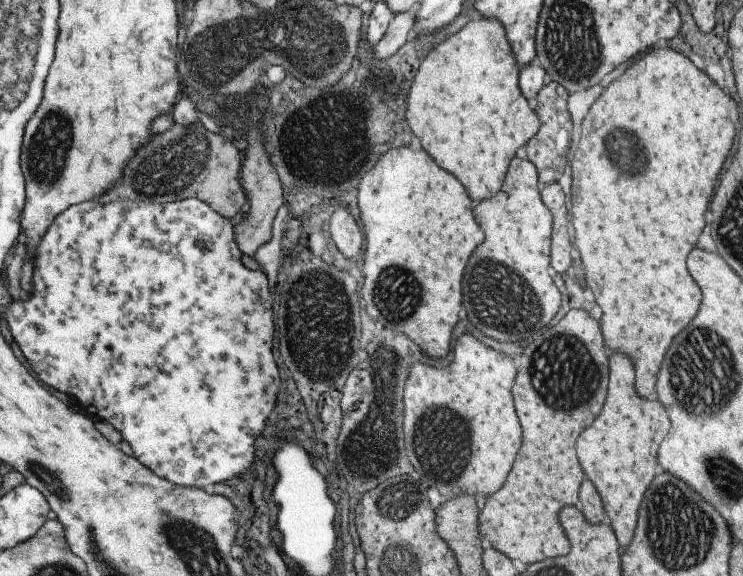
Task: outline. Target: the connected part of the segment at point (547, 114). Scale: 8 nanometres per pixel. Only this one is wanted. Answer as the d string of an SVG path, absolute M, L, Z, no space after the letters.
M548 80L548 82L545 82L541 87L541 90L537 92L536 101L532 106L535 116L539 119L540 125L535 136L532 136L527 140L527 144L525 145L526 159L530 160L531 164L537 169L537 172L540 174L538 181L542 184L556 183L561 177L561 174L563 174L563 168L566 163L565 156L567 154L567 146L569 146L569 140L571 140L571 130L573 127L571 119L569 118L569 113L567 112L567 97L568 92L562 86L559 86L556 82Z

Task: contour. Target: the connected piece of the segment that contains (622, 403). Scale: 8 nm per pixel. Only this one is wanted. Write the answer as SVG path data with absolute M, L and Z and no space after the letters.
M619 352L609 356L609 388L603 408L593 424L575 440L579 464L599 492L607 523L621 546L627 546L633 536L639 500L655 474L655 450L669 430L663 406L657 400L637 396L633 388L633 374L634 368L627 356Z

